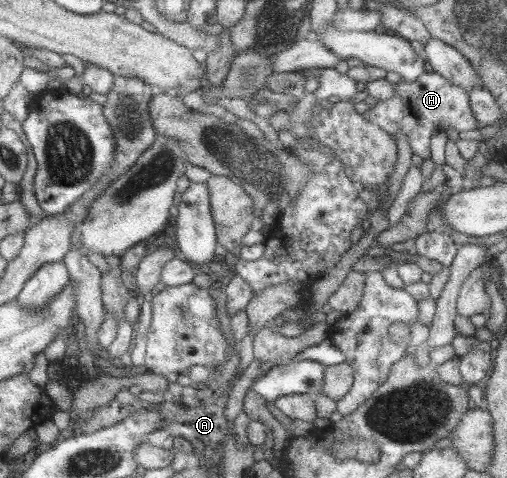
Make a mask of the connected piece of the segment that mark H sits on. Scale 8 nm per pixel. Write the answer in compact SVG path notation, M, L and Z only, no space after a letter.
M423 72L414 82L402 82L396 85L395 95L392 99L378 101L374 107L363 114L366 121L377 125L382 131L391 135L395 141L395 135L399 130L405 133L413 150L423 159L430 158L430 140L433 131L444 131L451 127L459 133L478 129L478 123L472 114L469 93L453 86L445 77L438 73Z

